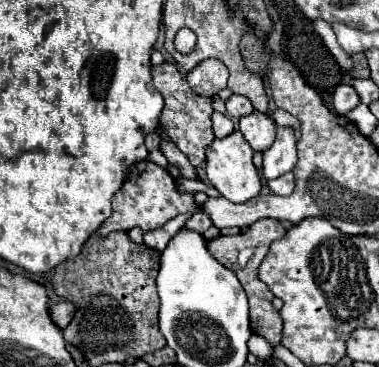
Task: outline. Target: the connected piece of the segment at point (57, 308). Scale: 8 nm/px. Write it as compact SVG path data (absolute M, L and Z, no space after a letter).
M58 302L50 308L50 316L58 328L66 328L74 318L74 304L72 302Z

